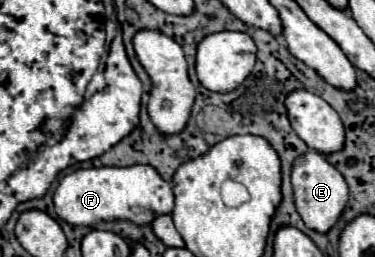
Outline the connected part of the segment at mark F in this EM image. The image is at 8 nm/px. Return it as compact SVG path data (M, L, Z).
M149 164L79 168L59 182L53 194L53 204L57 216L75 226L93 226L101 220L117 218L131 220L135 224L149 224L159 214L171 214L173 190L171 184Z

